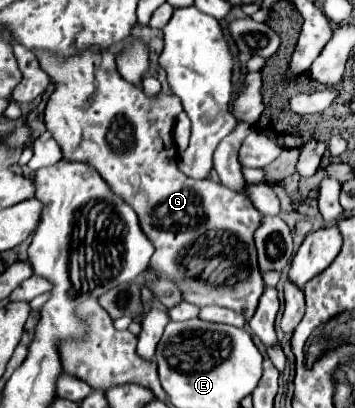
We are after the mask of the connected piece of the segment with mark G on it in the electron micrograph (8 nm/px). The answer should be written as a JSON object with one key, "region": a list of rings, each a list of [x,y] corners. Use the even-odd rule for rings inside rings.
{"region":[[[84,52],[84,56],[72,56],[72,60],[40,60],[38,56],[38,62],[44,66],[44,72],[52,76],[52,84],[56,86],[46,104],[44,124],[60,144],[62,160],[80,160],[90,164],[106,180],[110,190],[134,208],[142,232],[154,246],[150,270],[154,270],[158,278],[172,280],[180,288],[186,302],[200,308],[210,304],[232,308],[250,320],[264,292],[264,280],[258,268],[252,238],[260,226],[262,214],[246,196],[212,180],[186,178],[178,170],[178,150],[172,140],[172,128],[182,112],[180,98],[162,92],[156,96],[144,94],[140,86],[130,84],[120,76],[110,52]]]}

